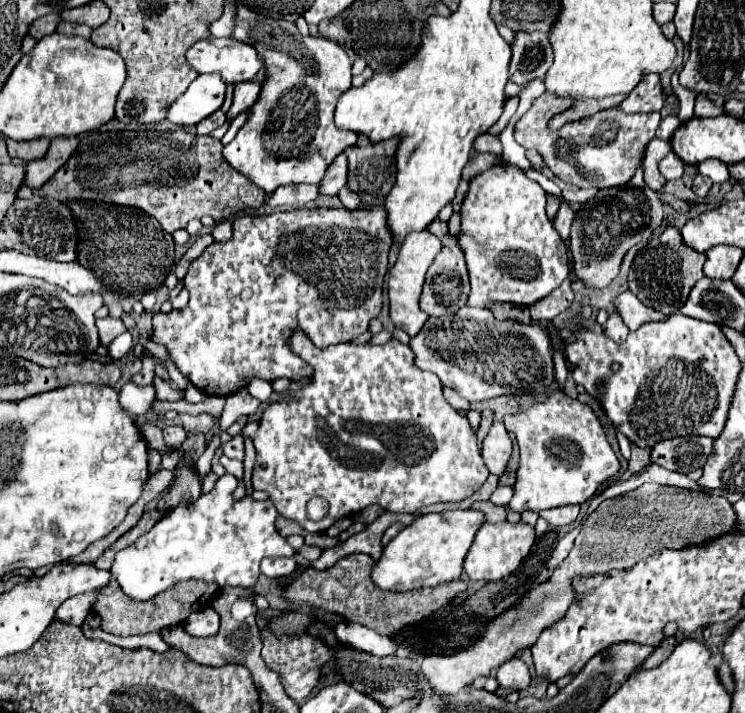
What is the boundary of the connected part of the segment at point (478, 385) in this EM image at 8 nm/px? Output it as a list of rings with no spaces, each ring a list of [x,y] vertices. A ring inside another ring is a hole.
[[[462,307],[448,317],[428,317],[420,333],[410,339],[410,347],[416,355],[416,367],[436,373],[444,387],[452,387],[470,403],[482,403],[502,395],[546,393],[554,381],[554,361],[548,331],[538,321],[530,321],[528,325],[510,319],[498,321],[490,309]]]

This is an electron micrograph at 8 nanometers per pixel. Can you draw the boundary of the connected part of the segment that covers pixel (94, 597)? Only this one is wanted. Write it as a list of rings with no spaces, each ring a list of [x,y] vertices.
[[[88,591],[88,593],[82,593],[82,595],[70,597],[58,607],[56,619],[68,621],[68,623],[74,623],[74,625],[82,625],[84,619],[88,617],[88,613],[90,613],[90,607],[92,607],[94,601],[98,601],[98,591]]]

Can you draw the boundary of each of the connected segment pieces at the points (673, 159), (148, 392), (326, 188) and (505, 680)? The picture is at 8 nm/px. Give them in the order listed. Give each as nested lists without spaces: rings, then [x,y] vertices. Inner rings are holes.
[[[670,153],[668,157],[664,157],[664,159],[660,161],[660,171],[662,171],[662,175],[664,175],[668,181],[680,179],[682,173],[684,173],[684,163],[682,163],[682,159],[678,159],[674,153]]]
[[[126,383],[120,391],[120,403],[132,421],[136,421],[138,415],[148,413],[154,401],[156,401],[156,393],[152,385],[136,387],[134,383]]]
[[[338,155],[334,163],[328,167],[324,179],[322,179],[322,195],[338,195],[338,191],[346,185],[348,179],[348,159],[346,155]]]
[[[514,657],[498,669],[496,681],[498,681],[498,687],[502,687],[502,689],[522,691],[530,685],[530,671],[520,657]]]

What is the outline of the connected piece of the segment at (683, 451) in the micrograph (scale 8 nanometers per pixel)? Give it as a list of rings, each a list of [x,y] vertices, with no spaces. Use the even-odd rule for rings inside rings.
[[[702,435],[674,437],[656,443],[656,447],[652,449],[652,461],[670,471],[690,473],[694,469],[702,469],[710,451],[712,451],[710,437],[702,437]]]

